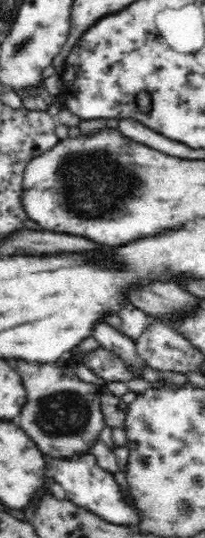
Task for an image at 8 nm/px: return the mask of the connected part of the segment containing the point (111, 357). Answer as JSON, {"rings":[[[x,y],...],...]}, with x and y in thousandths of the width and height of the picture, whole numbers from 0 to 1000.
{"rings":[[[527,649],[439,652],[400,664],[400,675],[517,710],[624,710],[649,704],[634,684],[615,684],[605,673]]]}

